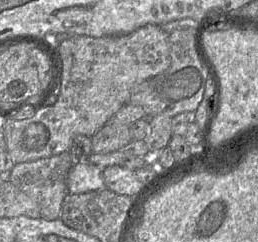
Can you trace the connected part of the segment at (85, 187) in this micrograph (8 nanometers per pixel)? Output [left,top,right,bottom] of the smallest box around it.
[67,161,105,194]

